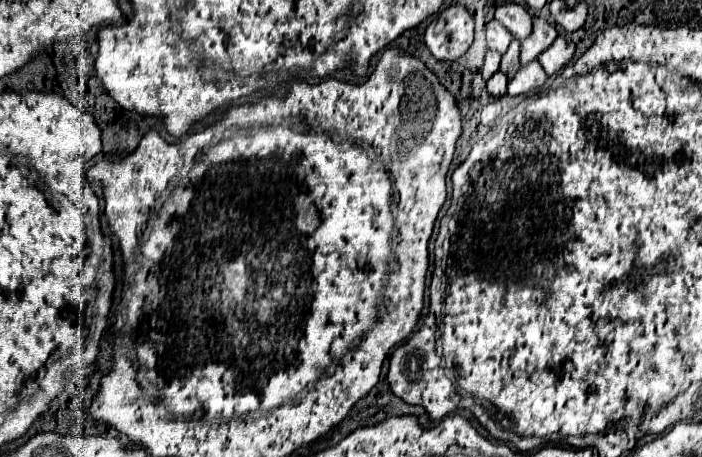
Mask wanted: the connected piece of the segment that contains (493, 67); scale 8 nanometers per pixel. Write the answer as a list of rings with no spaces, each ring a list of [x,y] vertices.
[[[488,51],[486,53],[486,59],[484,59],[484,67],[482,67],[482,77],[484,81],[488,81],[500,67],[500,55],[498,51]]]

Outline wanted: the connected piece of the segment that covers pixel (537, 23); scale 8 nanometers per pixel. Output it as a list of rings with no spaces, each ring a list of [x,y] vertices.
[[[534,17],[534,29],[532,33],[522,41],[522,53],[520,53],[520,65],[528,65],[530,61],[534,61],[542,51],[546,51],[554,39],[558,37],[556,27],[542,19],[542,17]]]

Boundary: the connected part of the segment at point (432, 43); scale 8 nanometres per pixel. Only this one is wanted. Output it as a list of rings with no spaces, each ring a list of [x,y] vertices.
[[[452,5],[430,21],[424,39],[438,61],[456,61],[474,41],[474,19],[464,7]]]

